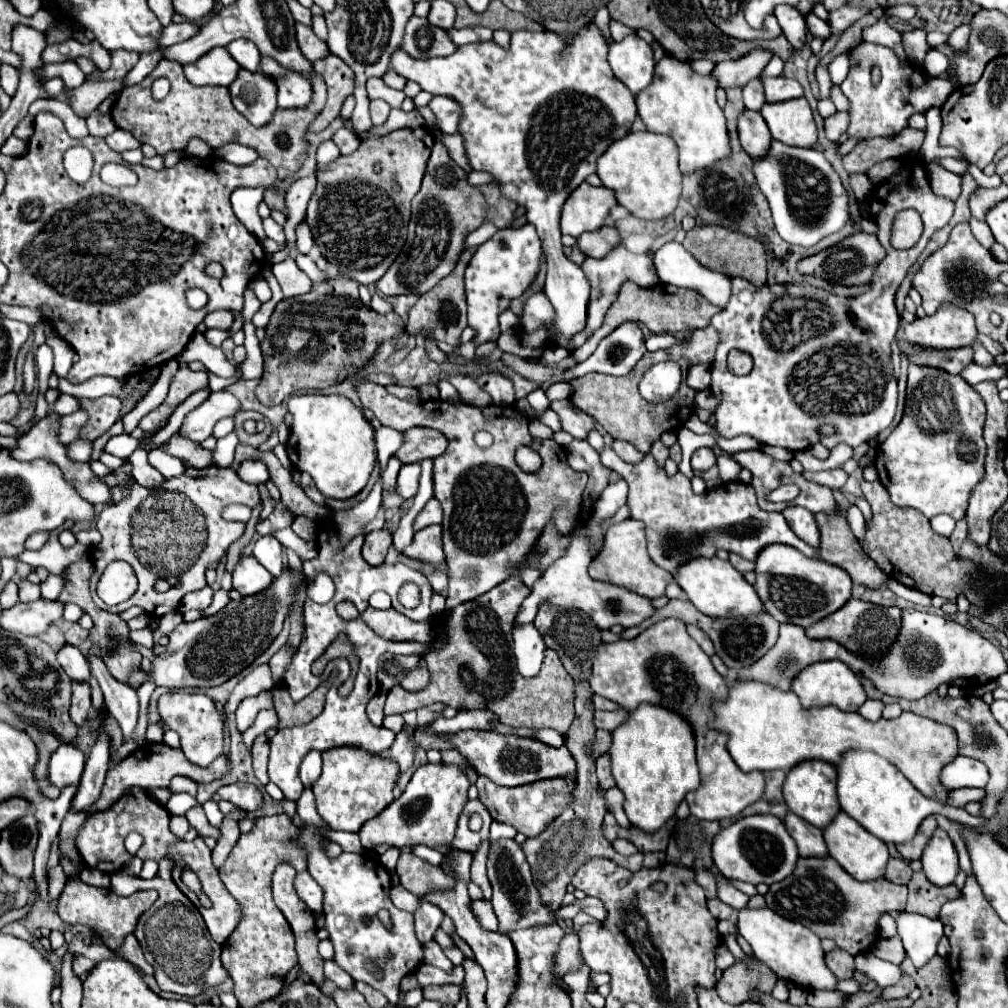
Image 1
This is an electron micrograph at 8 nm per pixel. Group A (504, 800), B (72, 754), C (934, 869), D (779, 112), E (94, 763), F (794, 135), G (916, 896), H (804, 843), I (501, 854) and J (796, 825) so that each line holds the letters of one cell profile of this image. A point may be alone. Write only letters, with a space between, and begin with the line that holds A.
A
B
C
D F
E
G
H J
I

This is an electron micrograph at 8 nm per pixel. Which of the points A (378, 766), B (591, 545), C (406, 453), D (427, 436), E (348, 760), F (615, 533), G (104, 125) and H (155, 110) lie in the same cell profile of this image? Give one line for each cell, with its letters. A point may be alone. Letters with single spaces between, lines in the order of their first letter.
A E
B
C D
F
G
H

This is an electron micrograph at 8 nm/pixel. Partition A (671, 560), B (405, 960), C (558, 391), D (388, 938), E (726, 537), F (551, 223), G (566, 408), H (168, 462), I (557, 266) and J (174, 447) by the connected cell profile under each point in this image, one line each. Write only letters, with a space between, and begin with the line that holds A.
A E
B D
C
F I
G
H
J

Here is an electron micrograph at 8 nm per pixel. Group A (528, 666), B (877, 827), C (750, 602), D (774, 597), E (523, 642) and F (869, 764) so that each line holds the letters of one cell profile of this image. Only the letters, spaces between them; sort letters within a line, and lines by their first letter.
A E
B F
C
D

